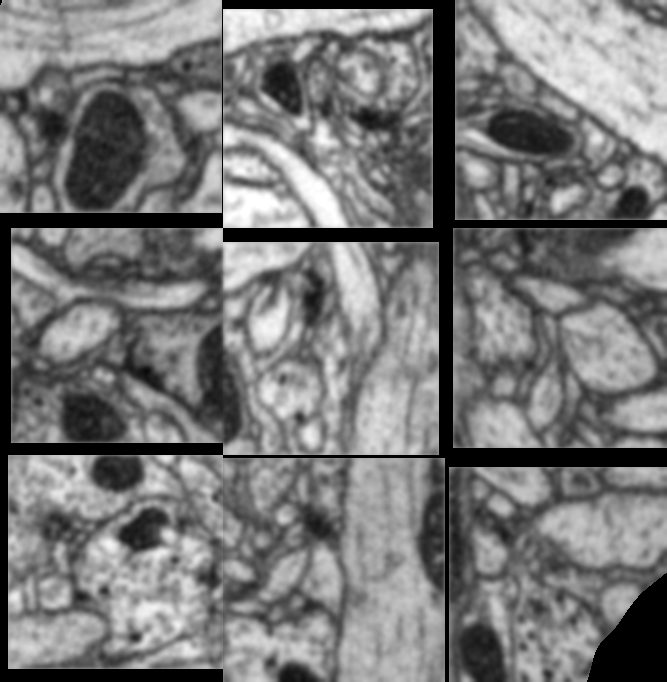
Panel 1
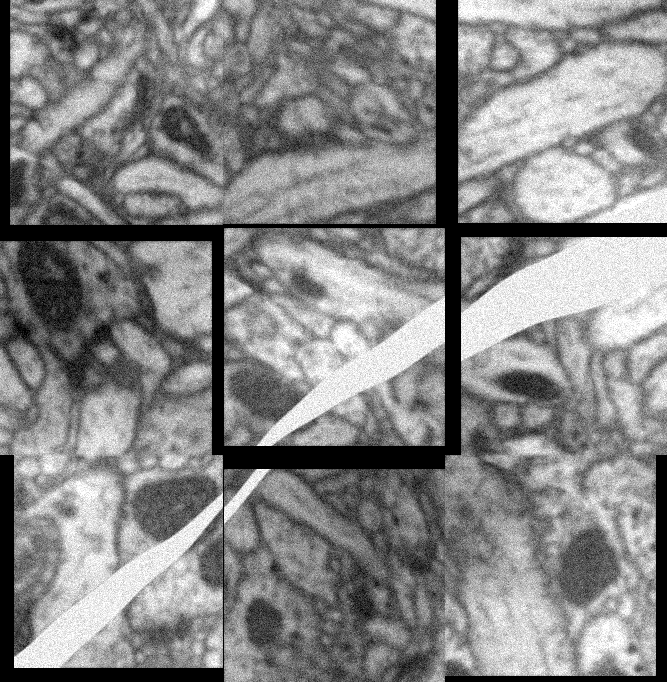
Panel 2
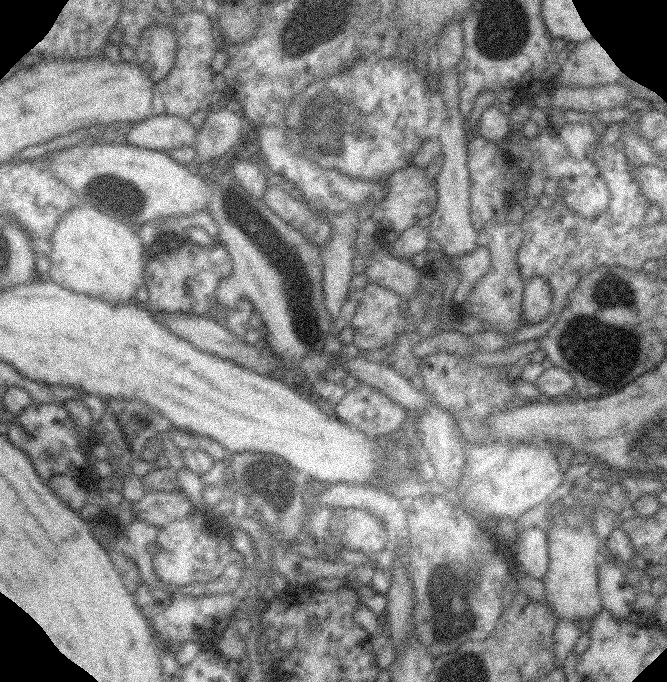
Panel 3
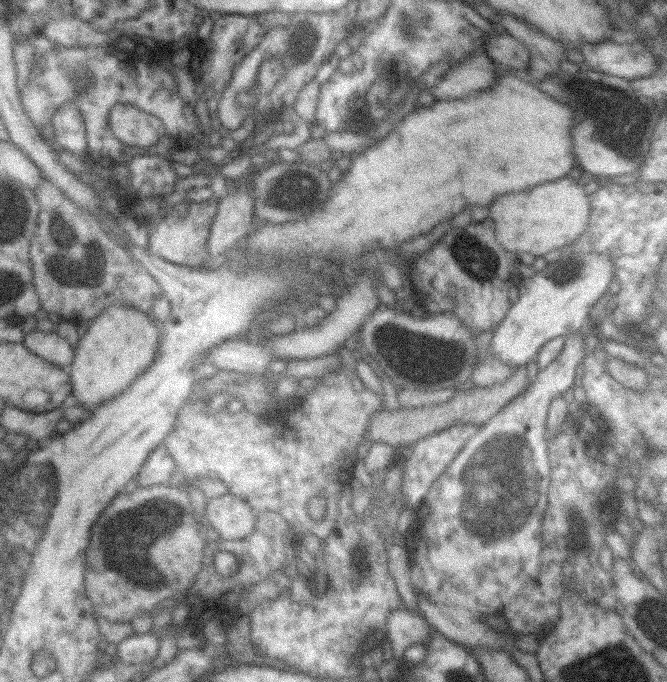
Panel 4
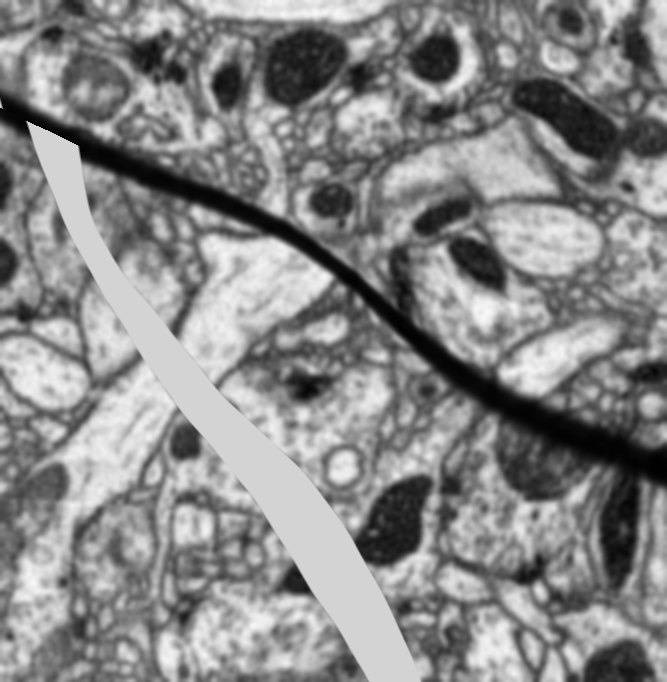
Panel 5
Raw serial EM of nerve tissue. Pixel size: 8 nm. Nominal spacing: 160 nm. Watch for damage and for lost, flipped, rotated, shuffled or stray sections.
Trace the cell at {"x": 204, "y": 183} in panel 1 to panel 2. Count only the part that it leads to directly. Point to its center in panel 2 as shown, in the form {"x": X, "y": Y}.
{"x": 612, "y": 84}

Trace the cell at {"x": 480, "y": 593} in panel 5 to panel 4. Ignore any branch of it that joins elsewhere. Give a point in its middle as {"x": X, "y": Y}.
{"x": 402, "y": 628}

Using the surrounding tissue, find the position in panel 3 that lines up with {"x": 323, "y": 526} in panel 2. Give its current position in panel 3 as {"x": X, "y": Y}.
{"x": 472, "y": 249}

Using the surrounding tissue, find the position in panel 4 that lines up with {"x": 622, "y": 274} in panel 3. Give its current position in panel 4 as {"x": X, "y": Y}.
{"x": 190, "y": 591}

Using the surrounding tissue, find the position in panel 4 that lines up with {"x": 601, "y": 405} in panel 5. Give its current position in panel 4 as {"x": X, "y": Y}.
{"x": 566, "y": 367}

